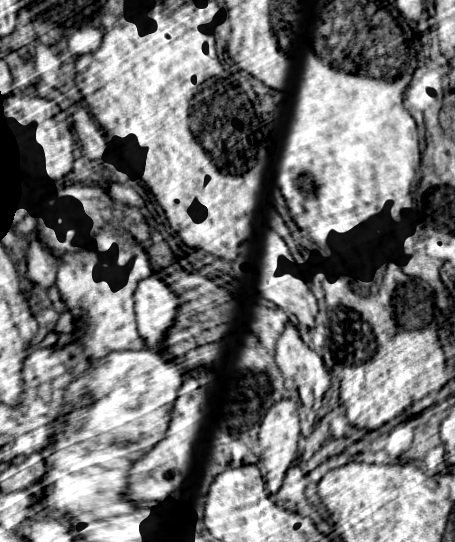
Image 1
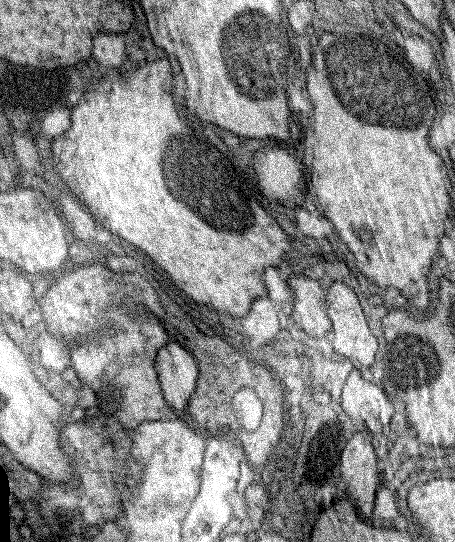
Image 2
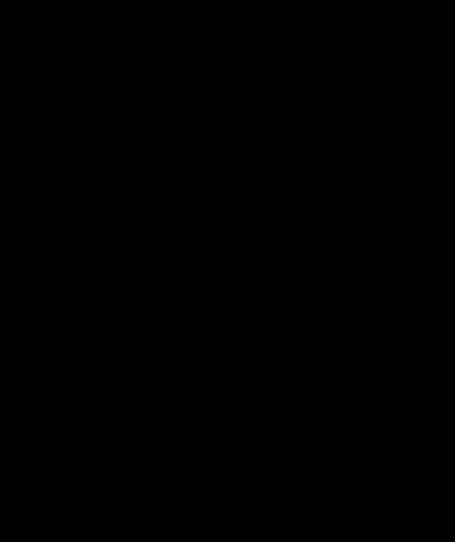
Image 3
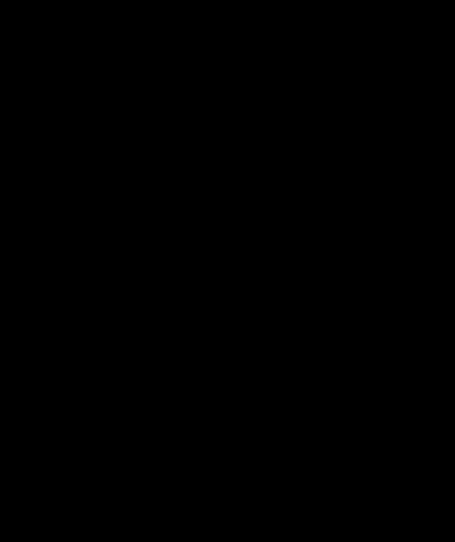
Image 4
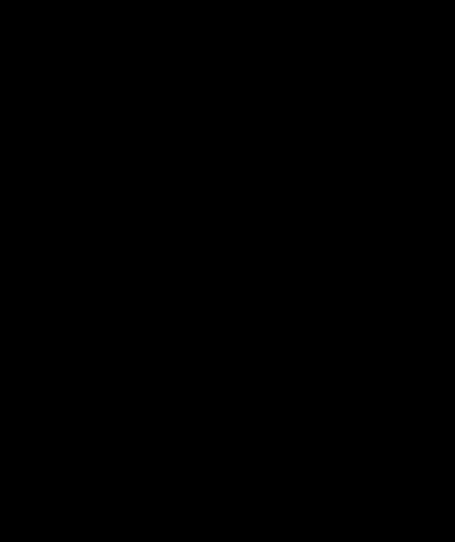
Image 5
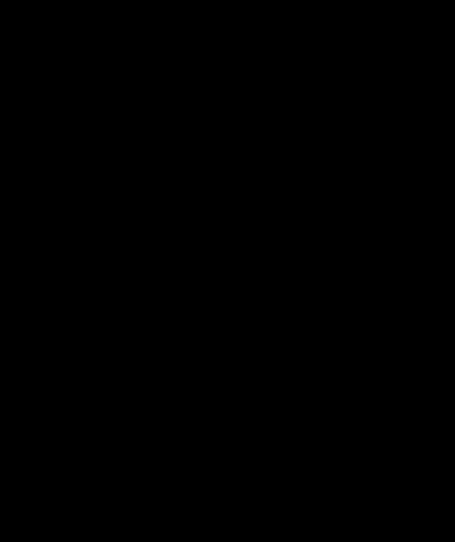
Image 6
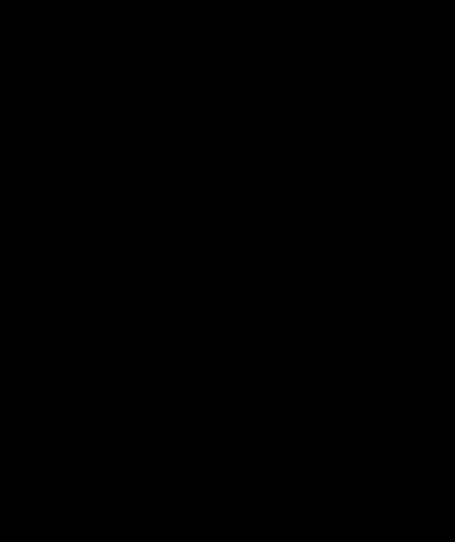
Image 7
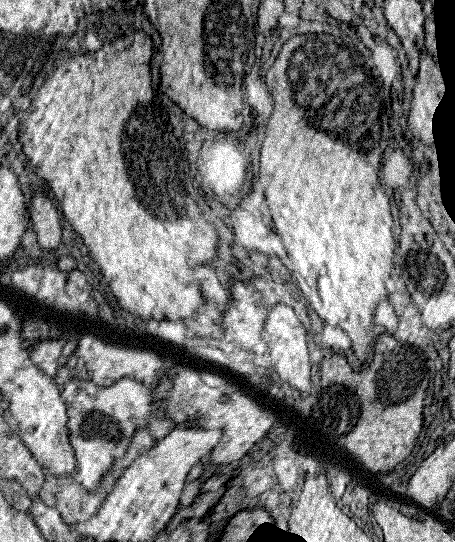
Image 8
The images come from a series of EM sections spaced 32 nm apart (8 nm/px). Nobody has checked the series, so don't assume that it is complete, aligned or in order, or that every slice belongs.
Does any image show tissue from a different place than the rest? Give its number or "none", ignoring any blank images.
none

